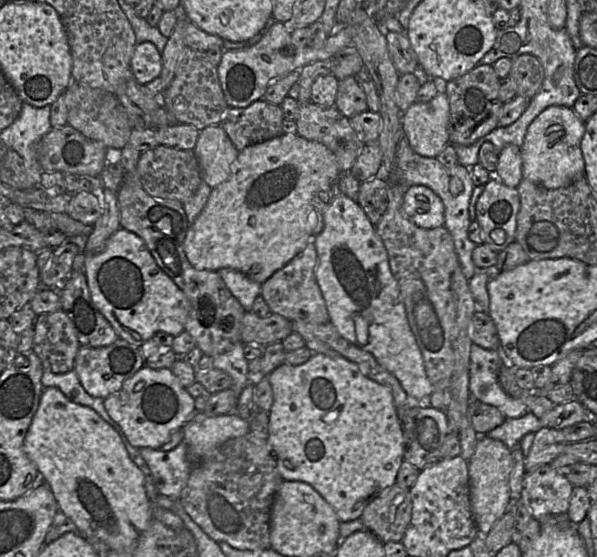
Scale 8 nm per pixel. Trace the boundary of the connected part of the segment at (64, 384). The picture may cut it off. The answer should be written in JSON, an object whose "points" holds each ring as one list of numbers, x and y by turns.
{"points":[[43,370,41,383,44,388,56,387,73,402,92,408,119,434,123,433,119,425,108,415,103,404,104,399,90,396,81,385,74,370,64,374,55,374,48,370]]}

